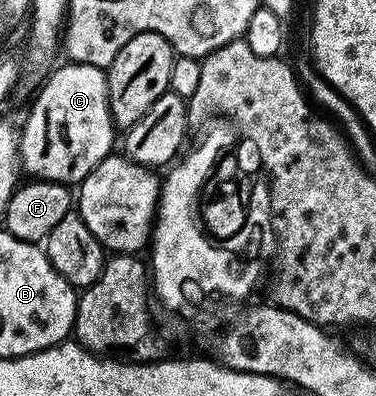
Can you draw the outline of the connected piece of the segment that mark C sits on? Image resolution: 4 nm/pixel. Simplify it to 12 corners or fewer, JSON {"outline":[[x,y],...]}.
{"outline":[[105,69],[47,73],[19,129],[29,177],[79,186],[118,129]]}

